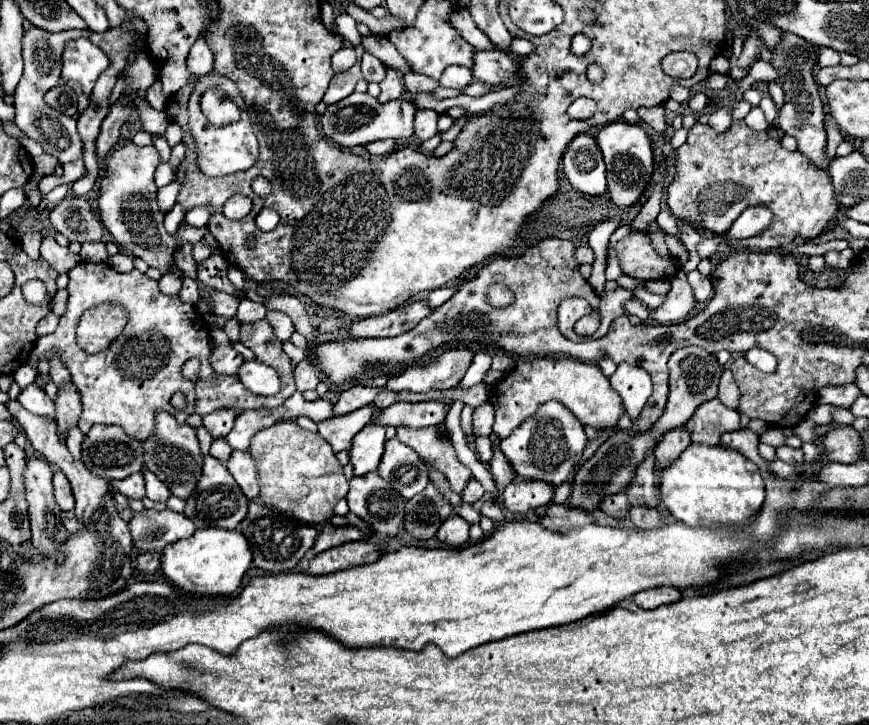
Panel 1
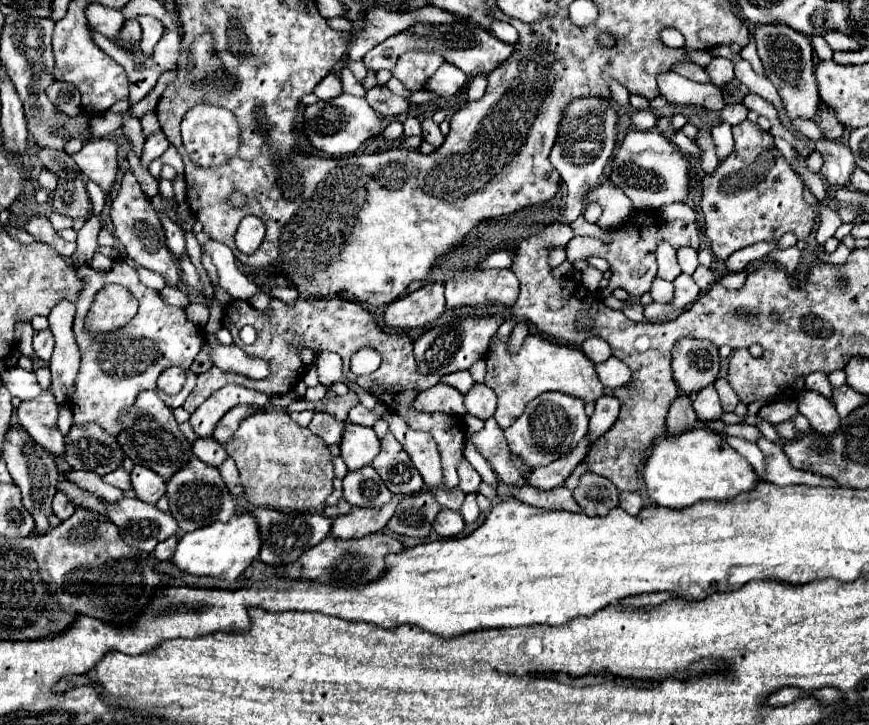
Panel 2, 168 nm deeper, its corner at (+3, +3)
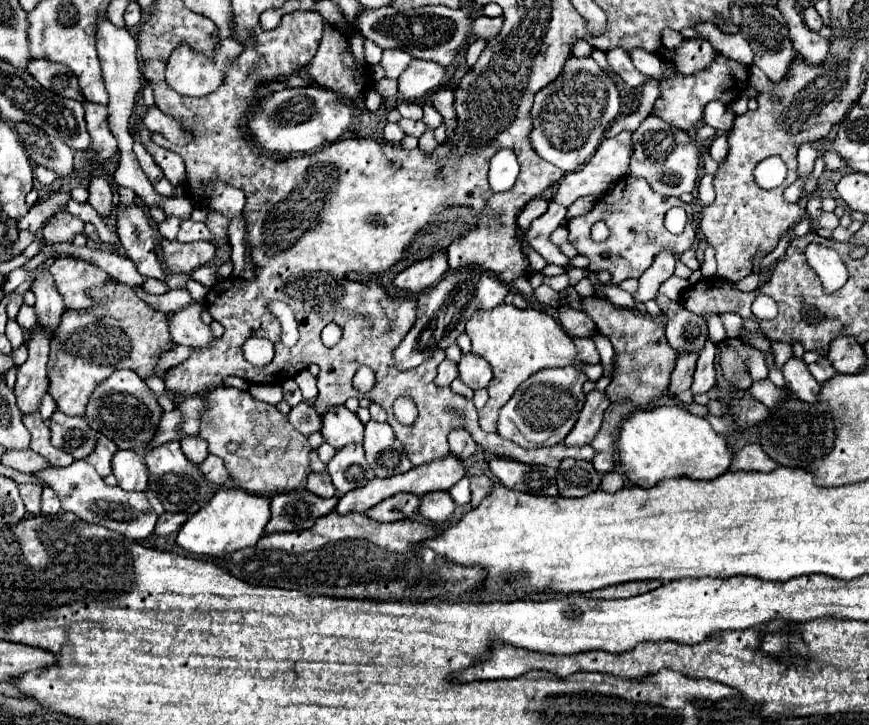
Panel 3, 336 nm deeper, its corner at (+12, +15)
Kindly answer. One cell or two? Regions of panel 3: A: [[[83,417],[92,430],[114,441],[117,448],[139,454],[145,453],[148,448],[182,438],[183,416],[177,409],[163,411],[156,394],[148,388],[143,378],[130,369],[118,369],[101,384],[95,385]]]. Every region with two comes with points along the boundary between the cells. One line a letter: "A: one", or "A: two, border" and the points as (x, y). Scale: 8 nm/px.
A: two, border (163, 411), (159, 417), (155, 432), (146, 444), (148, 447)

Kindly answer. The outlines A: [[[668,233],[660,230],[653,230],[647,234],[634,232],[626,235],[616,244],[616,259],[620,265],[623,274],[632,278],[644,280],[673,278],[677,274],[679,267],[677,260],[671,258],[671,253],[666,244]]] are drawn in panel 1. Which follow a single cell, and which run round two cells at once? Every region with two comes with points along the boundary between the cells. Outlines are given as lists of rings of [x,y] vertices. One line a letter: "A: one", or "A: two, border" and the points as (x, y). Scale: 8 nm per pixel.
A: two, border (647, 234), (646, 236), (651, 246), (662, 257), (670, 258)

